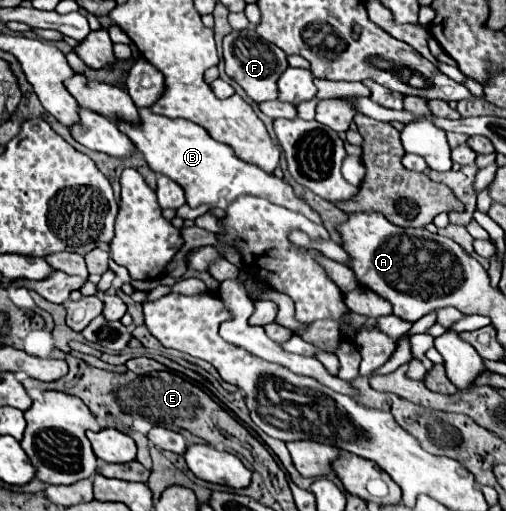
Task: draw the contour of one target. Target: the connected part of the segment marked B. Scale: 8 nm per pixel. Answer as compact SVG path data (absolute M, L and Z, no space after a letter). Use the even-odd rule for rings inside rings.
M139 109L139 123L131 125L127 121L117 119L117 127L131 139L135 149L145 157L147 165L155 173L163 173L175 183L179 183L185 189L187 205L209 205L209 207L225 207L231 201L235 201L241 195L255 195L265 197L275 205L283 205L287 209L293 209L297 213L303 213L305 217L311 217L311 221L321 223L319 215L299 197L295 197L293 189L275 175L263 173L255 165L247 165L245 161L239 161L227 145L219 145L207 131L203 131L193 121L171 121L163 115L151 113L151 109Z

